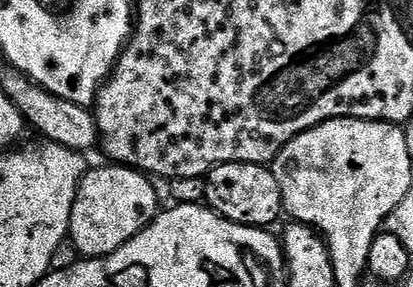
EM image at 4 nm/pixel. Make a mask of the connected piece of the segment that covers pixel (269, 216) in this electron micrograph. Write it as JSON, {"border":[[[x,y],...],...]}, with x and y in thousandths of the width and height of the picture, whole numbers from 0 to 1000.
{"border":[[[552,564],[518,578],[492,624],[496,690],[506,728],[538,760],[591,787],[659,791],[671,756],[683,756],[680,659],[649,575]]]}

